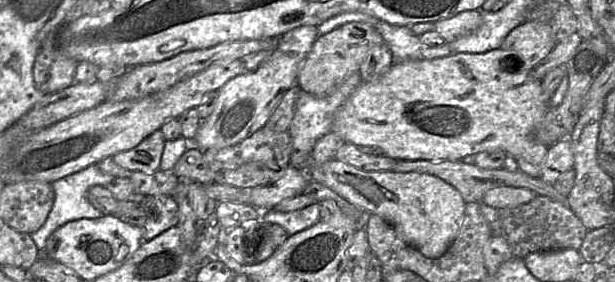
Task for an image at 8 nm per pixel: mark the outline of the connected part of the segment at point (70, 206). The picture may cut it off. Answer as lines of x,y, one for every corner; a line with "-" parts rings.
93,164
85,169
82,169
76,173
70,174
64,178
55,180
51,183
54,191
54,203
51,211
44,224
34,233
30,234
33,242
37,249
42,252
46,247
47,239
50,235
62,225
78,219
96,219
101,217
103,214
93,207
88,201
87,193
93,186
105,187
115,177
103,173
97,165

